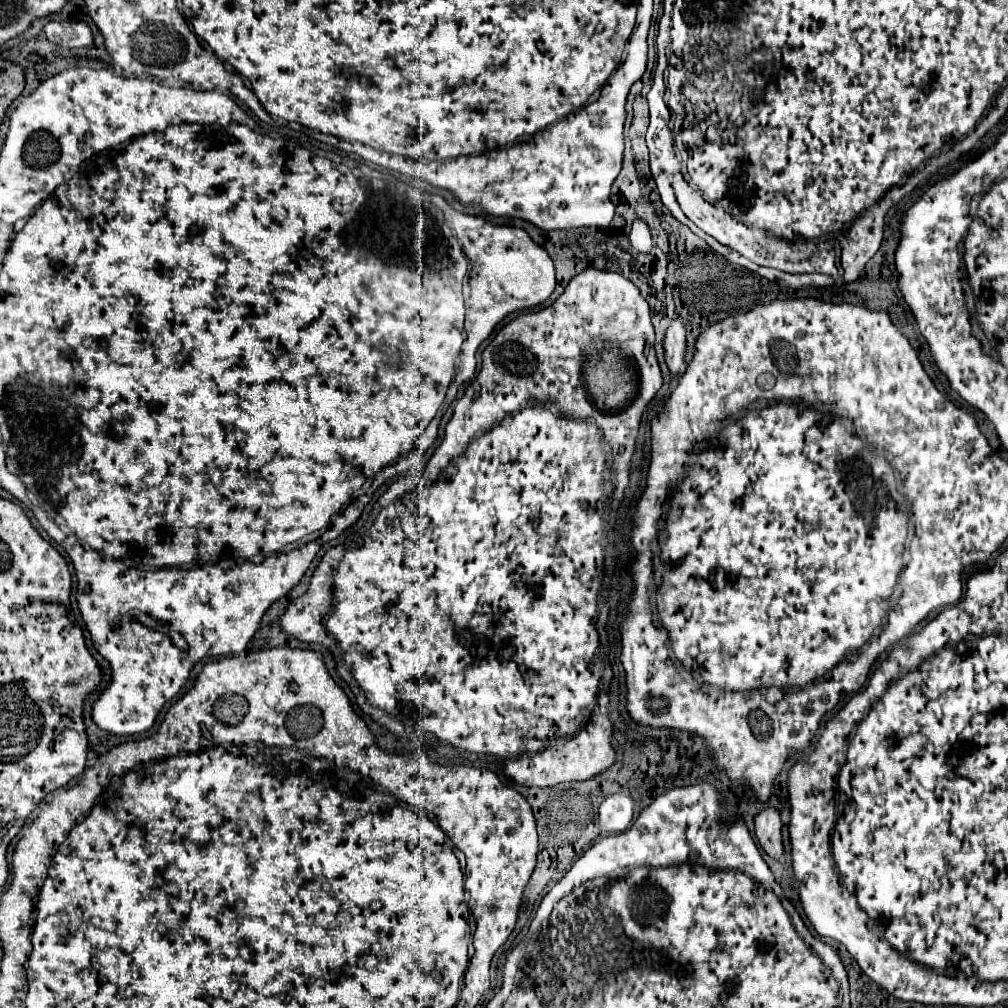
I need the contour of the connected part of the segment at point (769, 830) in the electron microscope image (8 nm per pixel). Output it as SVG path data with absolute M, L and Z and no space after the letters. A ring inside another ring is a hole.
M764 804L764 808L754 816L754 832L764 848L764 852L772 858L782 856L782 822L780 822L780 812L774 806Z

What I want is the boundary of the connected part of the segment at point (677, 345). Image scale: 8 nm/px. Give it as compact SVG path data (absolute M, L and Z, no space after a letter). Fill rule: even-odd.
M672 320L664 338L664 350L670 374L680 376L686 370L686 328L682 320Z

